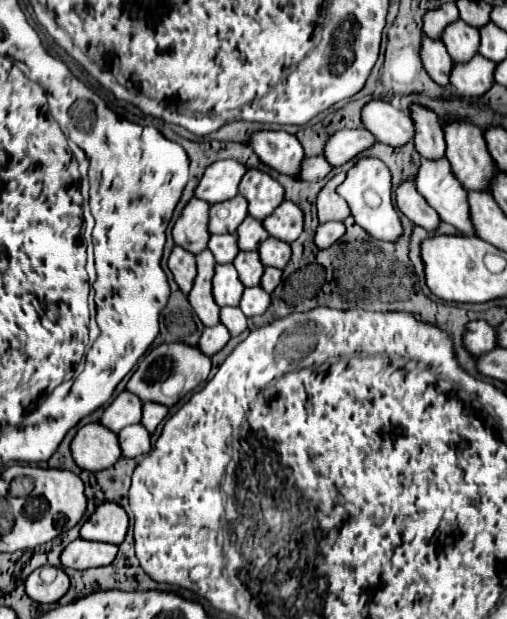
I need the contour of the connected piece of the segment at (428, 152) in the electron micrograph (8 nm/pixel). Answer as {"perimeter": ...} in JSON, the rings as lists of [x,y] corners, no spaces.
{"perimeter":[[[410,105],[408,111],[416,129],[414,135],[416,151],[422,157],[442,157],[446,153],[446,143],[438,115],[422,105]]]}

